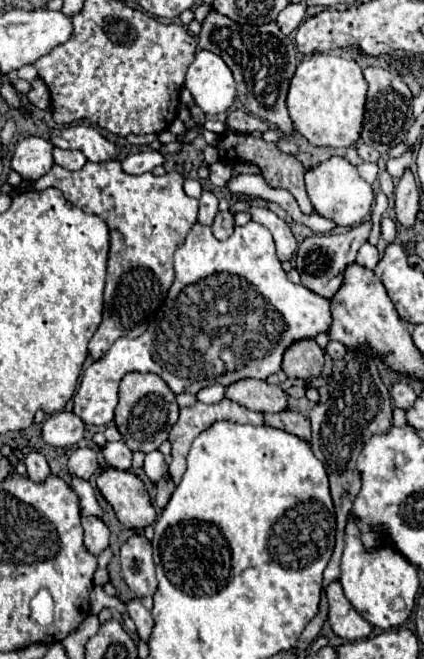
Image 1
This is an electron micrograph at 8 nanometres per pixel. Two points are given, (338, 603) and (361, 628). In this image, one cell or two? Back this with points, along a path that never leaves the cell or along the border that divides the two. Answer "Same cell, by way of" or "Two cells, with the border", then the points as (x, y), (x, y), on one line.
Same cell, by way of (340, 620)

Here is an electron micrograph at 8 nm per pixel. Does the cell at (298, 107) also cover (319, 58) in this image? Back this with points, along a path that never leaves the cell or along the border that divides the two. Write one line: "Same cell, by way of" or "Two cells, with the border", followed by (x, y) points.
Same cell, by way of (320, 84)

